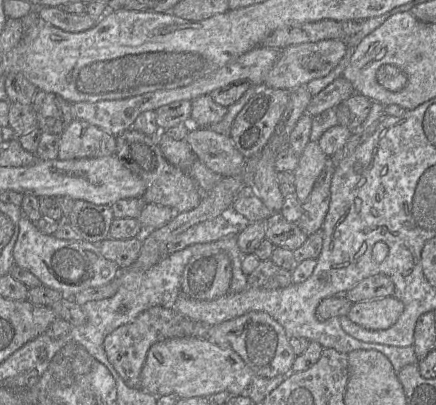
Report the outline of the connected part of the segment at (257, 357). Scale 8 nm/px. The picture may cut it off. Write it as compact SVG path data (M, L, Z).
M251 311L210 327L207 340L222 348L232 348L252 370L254 376L273 378L292 371L296 355L284 328L269 314Z

